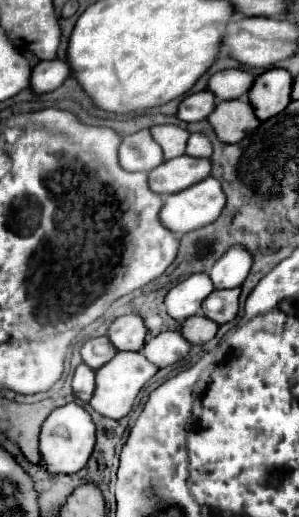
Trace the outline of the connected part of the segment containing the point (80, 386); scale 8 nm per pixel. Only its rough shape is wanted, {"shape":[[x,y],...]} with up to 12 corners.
{"shape":[[80,364],[72,388],[76,398],[88,402],[96,388],[96,372]]}

